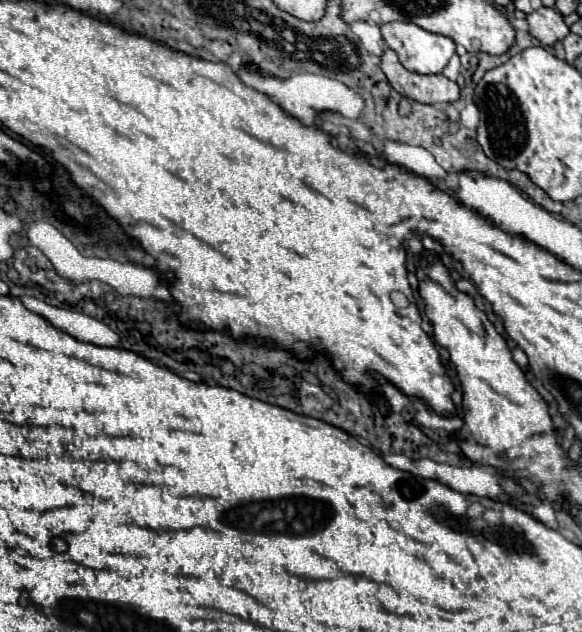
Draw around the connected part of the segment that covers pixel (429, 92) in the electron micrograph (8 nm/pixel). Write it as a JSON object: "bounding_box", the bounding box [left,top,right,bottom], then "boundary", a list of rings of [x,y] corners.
{"bounding_box":[380,49,460,103],"boundary":[[[386,49],[380,63],[384,75],[388,77],[390,85],[404,97],[410,97],[420,103],[440,103],[440,101],[456,101],[460,97],[460,89],[454,81],[446,79],[444,75],[420,75],[412,73],[402,67],[396,53]]]}

